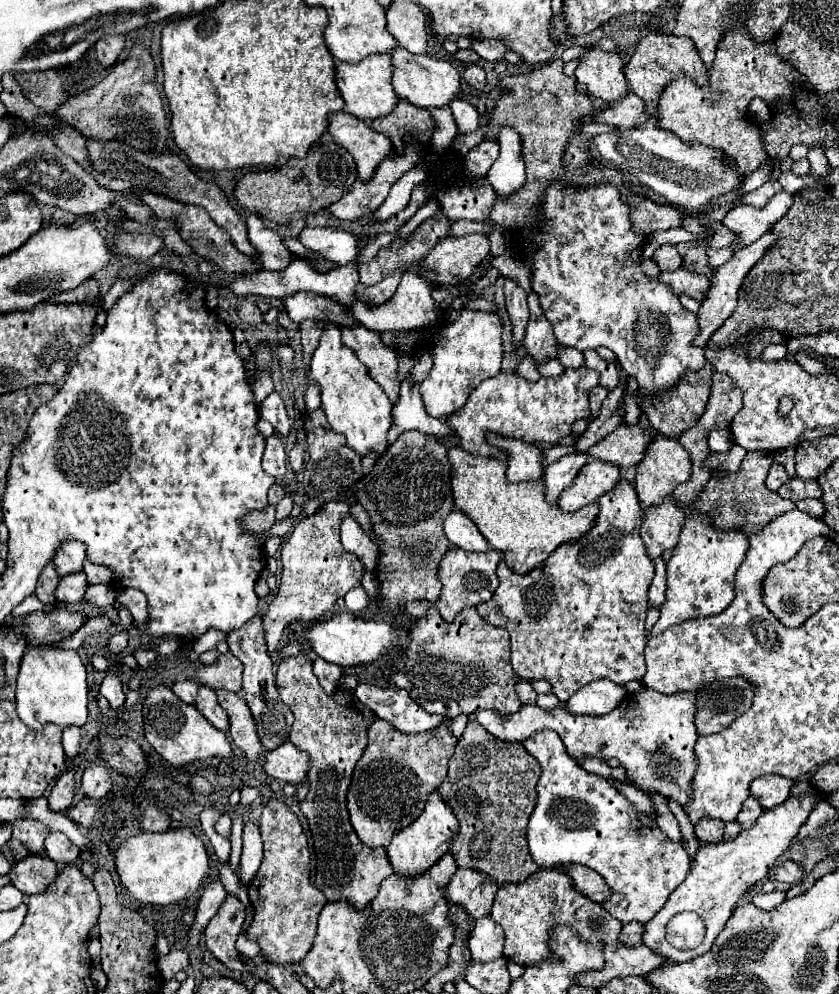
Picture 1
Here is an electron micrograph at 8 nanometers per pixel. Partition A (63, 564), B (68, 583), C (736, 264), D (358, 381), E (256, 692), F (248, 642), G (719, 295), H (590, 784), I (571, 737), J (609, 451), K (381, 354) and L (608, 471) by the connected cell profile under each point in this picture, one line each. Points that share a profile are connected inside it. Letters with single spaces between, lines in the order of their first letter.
A
B
C G
D
E F
H
I
J
K
L

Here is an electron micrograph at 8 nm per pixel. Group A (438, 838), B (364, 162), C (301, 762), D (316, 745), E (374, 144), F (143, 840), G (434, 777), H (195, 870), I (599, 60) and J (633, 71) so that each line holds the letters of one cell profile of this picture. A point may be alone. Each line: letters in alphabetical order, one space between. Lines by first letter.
A
B E
C
D
F H
G
I
J

